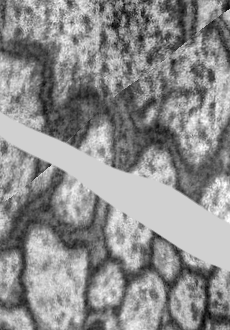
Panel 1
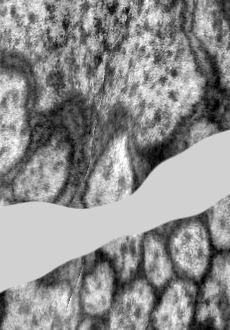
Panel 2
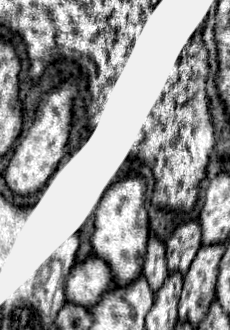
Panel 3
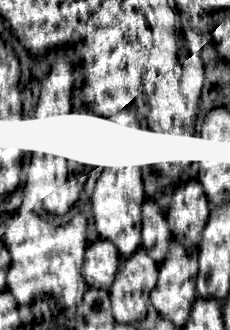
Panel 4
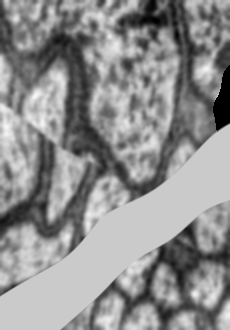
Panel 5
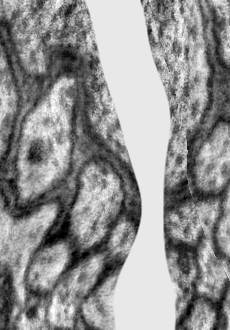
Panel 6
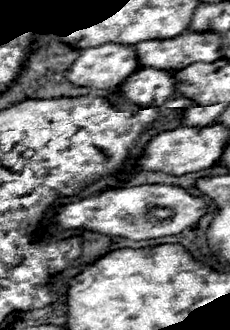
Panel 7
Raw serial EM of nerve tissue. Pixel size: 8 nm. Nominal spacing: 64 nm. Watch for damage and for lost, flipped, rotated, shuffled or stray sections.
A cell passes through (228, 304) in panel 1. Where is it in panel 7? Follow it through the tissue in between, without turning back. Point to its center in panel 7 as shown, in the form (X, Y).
(190, 46)

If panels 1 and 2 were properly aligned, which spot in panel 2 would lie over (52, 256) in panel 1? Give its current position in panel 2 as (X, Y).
(33, 303)

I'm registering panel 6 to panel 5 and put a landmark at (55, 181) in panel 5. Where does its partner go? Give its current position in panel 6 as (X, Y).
(28, 164)

